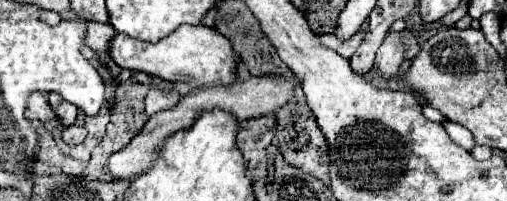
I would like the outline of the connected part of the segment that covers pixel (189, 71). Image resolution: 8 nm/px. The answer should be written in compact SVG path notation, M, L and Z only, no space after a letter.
M180 26L170 36L162 38L158 44L142 42L126 34L116 34L110 46L110 56L120 68L134 72L146 72L168 82L192 82L198 86L226 86L238 80L238 54L232 42L220 32L208 26Z

